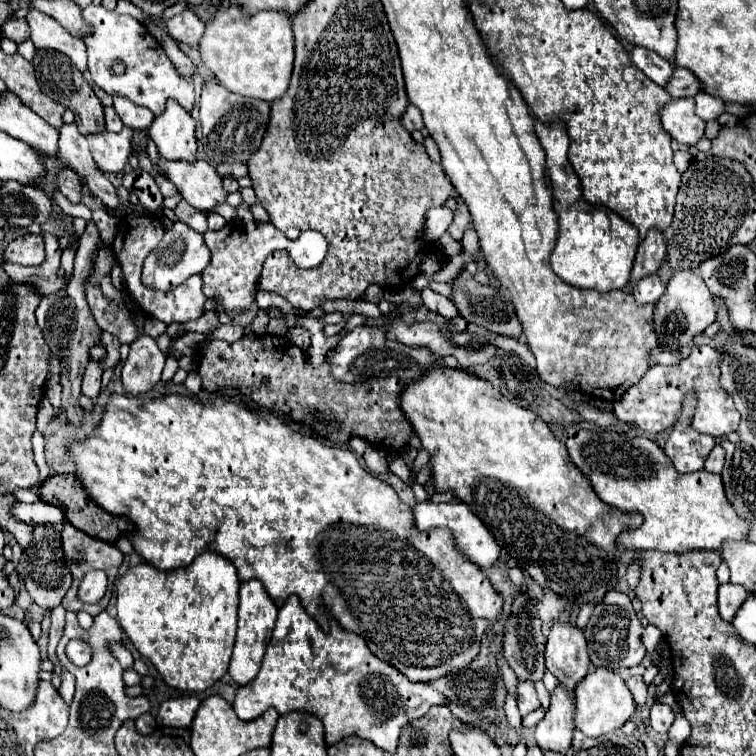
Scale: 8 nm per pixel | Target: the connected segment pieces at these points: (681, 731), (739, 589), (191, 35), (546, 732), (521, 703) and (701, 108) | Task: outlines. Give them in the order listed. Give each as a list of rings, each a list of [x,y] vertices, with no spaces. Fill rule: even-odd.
[[[677,712],[675,722],[669,728],[669,732],[667,732],[667,738],[669,740],[677,740],[677,742],[685,742],[689,738],[689,734],[691,734],[691,726],[689,726],[687,718],[681,712]]]
[[[721,584],[719,586],[719,602],[717,602],[717,608],[719,608],[721,618],[725,622],[731,622],[733,614],[747,600],[747,596],[749,596],[749,592],[743,590],[743,586],[737,586],[737,584]]]
[[[189,6],[177,18],[171,18],[167,26],[171,38],[175,38],[181,44],[197,44],[205,30],[205,22],[201,22]]]
[[[559,684],[551,694],[551,706],[545,718],[535,728],[537,746],[543,750],[555,750],[565,754],[571,746],[573,736],[573,710],[575,710],[575,696]]]
[[[519,682],[516,692],[517,707],[521,716],[527,716],[529,712],[533,712],[539,706],[537,692],[535,692],[535,686],[531,682]]]
[[[699,92],[695,96],[695,114],[705,122],[707,120],[717,120],[723,114],[723,102],[709,96],[709,94]]]

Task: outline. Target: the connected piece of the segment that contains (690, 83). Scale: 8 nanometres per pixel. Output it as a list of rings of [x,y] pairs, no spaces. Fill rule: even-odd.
[[[675,68],[673,70],[673,78],[667,82],[665,90],[671,98],[677,98],[677,96],[695,96],[699,92],[699,82],[697,78],[689,72],[689,70],[683,70],[683,68]]]

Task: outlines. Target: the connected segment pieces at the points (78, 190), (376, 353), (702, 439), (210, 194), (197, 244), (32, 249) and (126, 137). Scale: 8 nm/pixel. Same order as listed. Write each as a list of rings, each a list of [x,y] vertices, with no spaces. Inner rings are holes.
[[[61,168],[55,176],[57,182],[57,190],[71,202],[71,204],[79,204],[81,196],[83,196],[83,186],[79,182],[79,176],[69,168]]]
[[[357,326],[353,328],[331,352],[327,364],[331,368],[331,376],[339,382],[367,382],[371,378],[395,376],[399,380],[413,380],[419,378],[423,370],[435,364],[437,358],[427,348],[409,348],[405,344],[385,340],[379,328],[371,326]]]
[[[689,394],[685,398],[683,418],[675,424],[667,444],[663,448],[665,454],[671,458],[673,466],[677,468],[677,472],[681,472],[681,474],[703,470],[705,458],[711,452],[711,448],[715,446],[715,438],[713,436],[699,434],[699,432],[691,430],[689,418],[691,418],[693,408],[695,408],[695,396]]]
[[[159,158],[157,164],[161,166],[163,174],[177,186],[181,198],[193,208],[209,212],[213,206],[225,202],[227,192],[223,190],[217,170],[209,162],[167,162],[165,158]]]
[[[175,222],[171,230],[165,230],[163,242],[147,256],[143,266],[143,284],[157,290],[171,290],[185,282],[189,276],[199,274],[209,264],[209,248],[203,242],[203,234],[197,234],[183,222]]]
[[[25,234],[21,238],[15,238],[7,244],[3,252],[3,260],[11,264],[21,266],[39,266],[45,260],[43,250],[43,236],[41,234]]]
[[[125,128],[119,134],[101,132],[101,134],[89,134],[89,148],[97,162],[97,166],[103,172],[121,172],[127,164],[127,158],[131,156],[131,138],[133,130]]]

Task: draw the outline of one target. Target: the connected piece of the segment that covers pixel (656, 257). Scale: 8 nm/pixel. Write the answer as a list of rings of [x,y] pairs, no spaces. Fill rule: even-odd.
[[[649,230],[647,238],[639,244],[637,258],[635,258],[635,264],[633,264],[633,270],[631,270],[631,280],[623,290],[633,292],[633,286],[641,278],[655,274],[659,270],[663,258],[665,258],[665,252],[667,252],[667,248],[665,248],[663,234],[657,232],[657,230]]]

